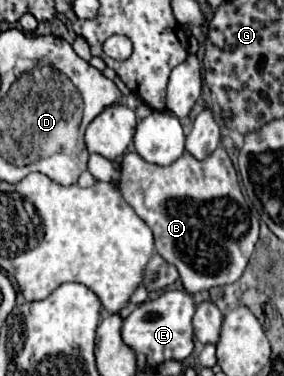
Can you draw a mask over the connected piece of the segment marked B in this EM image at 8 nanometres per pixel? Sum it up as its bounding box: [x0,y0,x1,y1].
[119,147,259,293]

